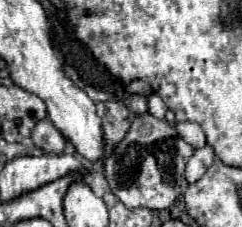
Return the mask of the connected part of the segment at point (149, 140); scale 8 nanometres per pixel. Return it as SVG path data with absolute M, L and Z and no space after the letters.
M150 113L138 115L130 125L126 137L114 147L114 151L104 157L104 175L110 191L128 207L146 209L168 209L180 195L182 175L186 159L190 159L192 149L186 141L178 141L178 133L164 119L156 119Z

